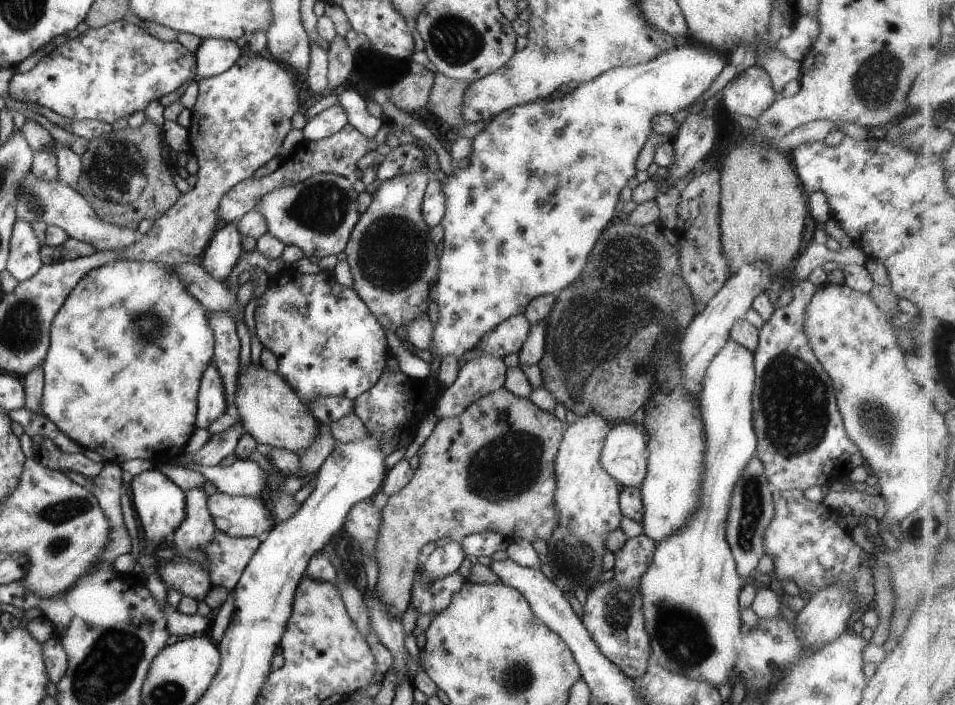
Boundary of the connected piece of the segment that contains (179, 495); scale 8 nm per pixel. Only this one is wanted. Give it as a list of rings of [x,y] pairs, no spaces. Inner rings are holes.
[[[155,467],[132,476],[130,488],[135,520],[144,532],[143,541],[155,547],[172,534],[184,517],[184,492]]]

